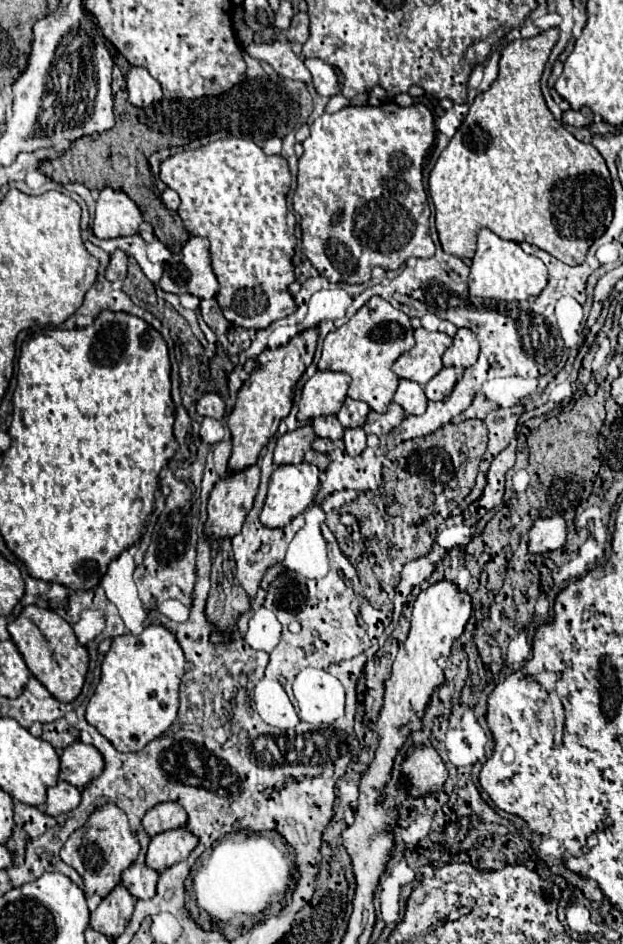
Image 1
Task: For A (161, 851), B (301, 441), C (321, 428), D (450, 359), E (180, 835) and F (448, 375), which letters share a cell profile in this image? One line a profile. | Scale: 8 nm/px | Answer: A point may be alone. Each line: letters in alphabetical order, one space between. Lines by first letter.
A E
B
C
D
F

